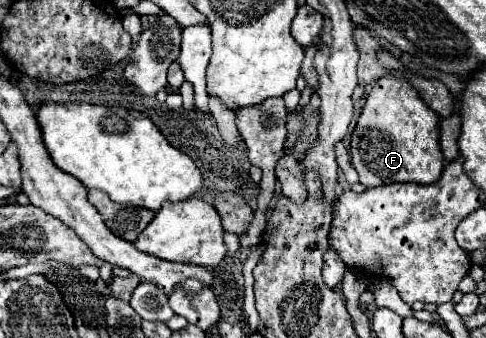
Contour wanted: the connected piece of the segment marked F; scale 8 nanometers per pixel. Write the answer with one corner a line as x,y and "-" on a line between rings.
394,76
380,78
368,92
350,140
350,156
360,184
366,188
394,182
434,184
444,170
444,156
438,144
438,122
440,116
422,102
406,80

